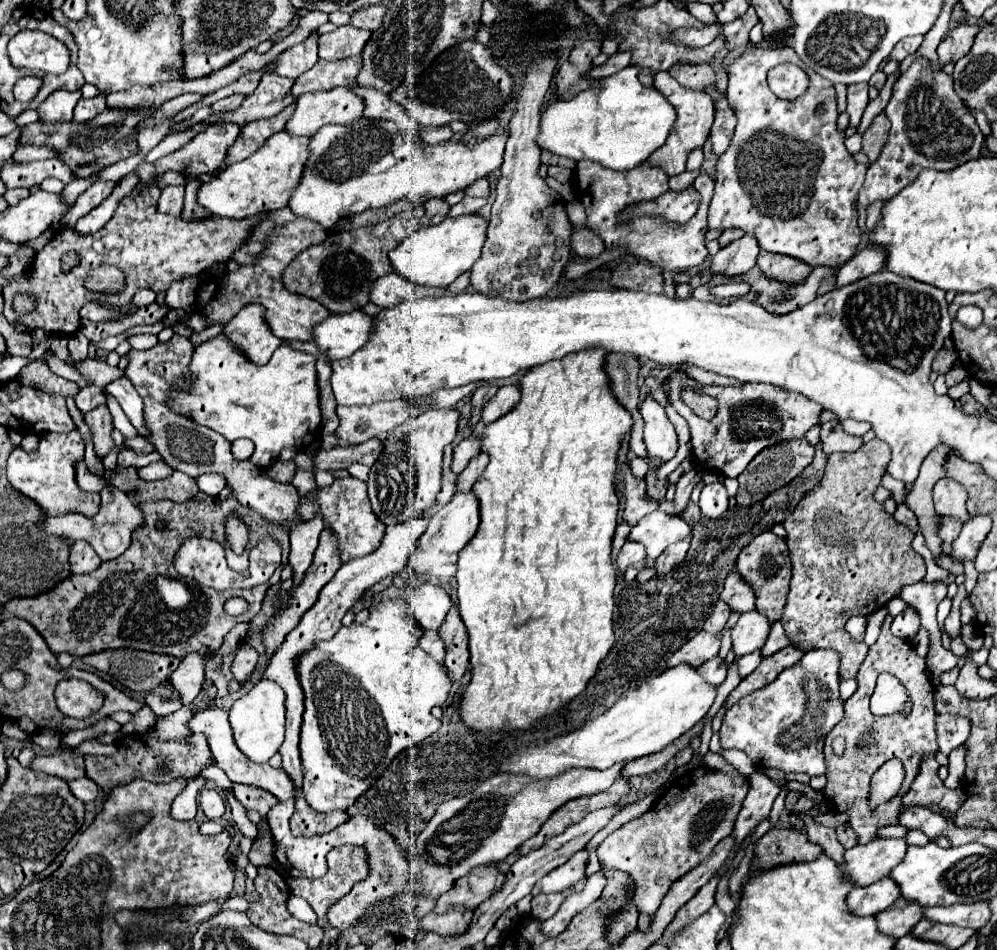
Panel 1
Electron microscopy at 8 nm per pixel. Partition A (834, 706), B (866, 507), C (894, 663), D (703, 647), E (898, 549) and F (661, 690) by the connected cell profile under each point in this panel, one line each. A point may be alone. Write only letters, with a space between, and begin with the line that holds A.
A
B E
C
D
F

